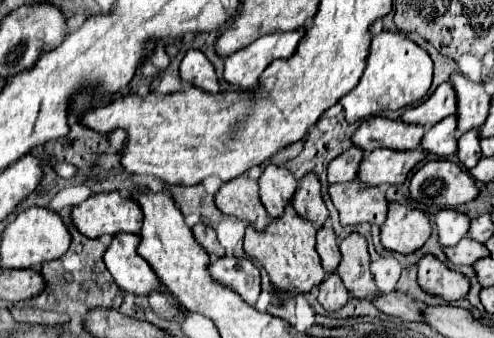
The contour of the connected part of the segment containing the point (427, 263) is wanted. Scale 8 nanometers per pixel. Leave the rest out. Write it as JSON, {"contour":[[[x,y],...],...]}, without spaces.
{"contour":[[[433,254],[423,256],[417,266],[419,266],[419,286],[425,288],[427,292],[439,294],[447,302],[467,296],[471,288],[469,278],[461,272],[447,268],[447,264],[435,258]]]}

